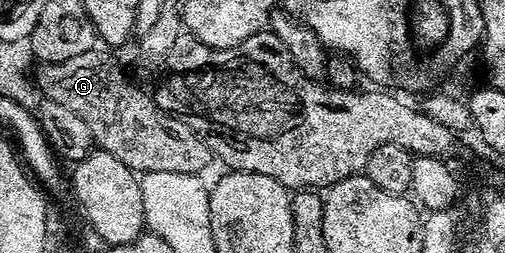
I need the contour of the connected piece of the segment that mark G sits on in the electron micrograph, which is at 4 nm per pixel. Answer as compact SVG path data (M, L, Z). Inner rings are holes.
M101 50L85 52L76 58L68 58L68 62L45 65L41 70L42 77L38 76L36 80L41 95L47 100L60 102L60 106L68 106L68 110L76 110L76 114L88 122L95 145L120 158L120 162L135 174L198 174L212 160L211 150L198 137L198 132L159 108L153 95L137 88L122 73L121 66L110 60L108 53Z

